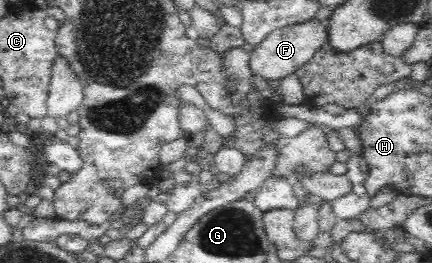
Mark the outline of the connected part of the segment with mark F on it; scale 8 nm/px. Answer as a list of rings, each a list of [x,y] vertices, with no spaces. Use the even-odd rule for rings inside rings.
[[[313,19],[303,24],[274,30],[250,52],[247,61],[248,70],[250,70],[252,76],[261,76],[269,83],[280,82],[286,76],[297,73],[300,67],[304,67],[306,62],[315,56],[316,50],[326,44],[326,28],[327,21],[319,23]]]

